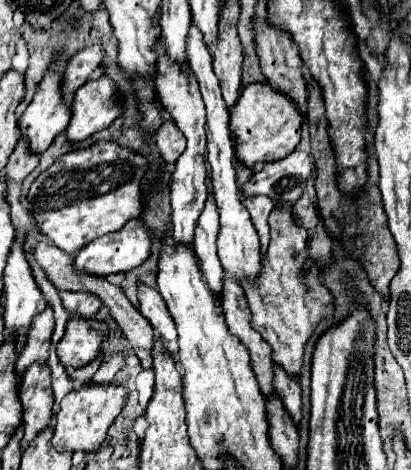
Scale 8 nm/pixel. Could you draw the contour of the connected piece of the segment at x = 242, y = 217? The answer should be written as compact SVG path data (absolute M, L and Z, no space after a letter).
M190 27L188 33L188 61L190 69L194 71L194 77L198 79L200 93L206 103L206 137L208 137L208 163L212 167L212 187L216 193L216 205L220 213L220 229L218 229L218 257L222 261L222 267L228 275L232 275L238 283L240 279L254 279L256 271L260 271L260 239L258 233L250 221L250 215L246 207L240 201L238 185L236 185L236 171L234 171L234 149L230 143L230 129L228 129L228 109L224 107L224 99L220 99L220 85L212 71L212 55L208 47L202 41L200 31L196 27Z

